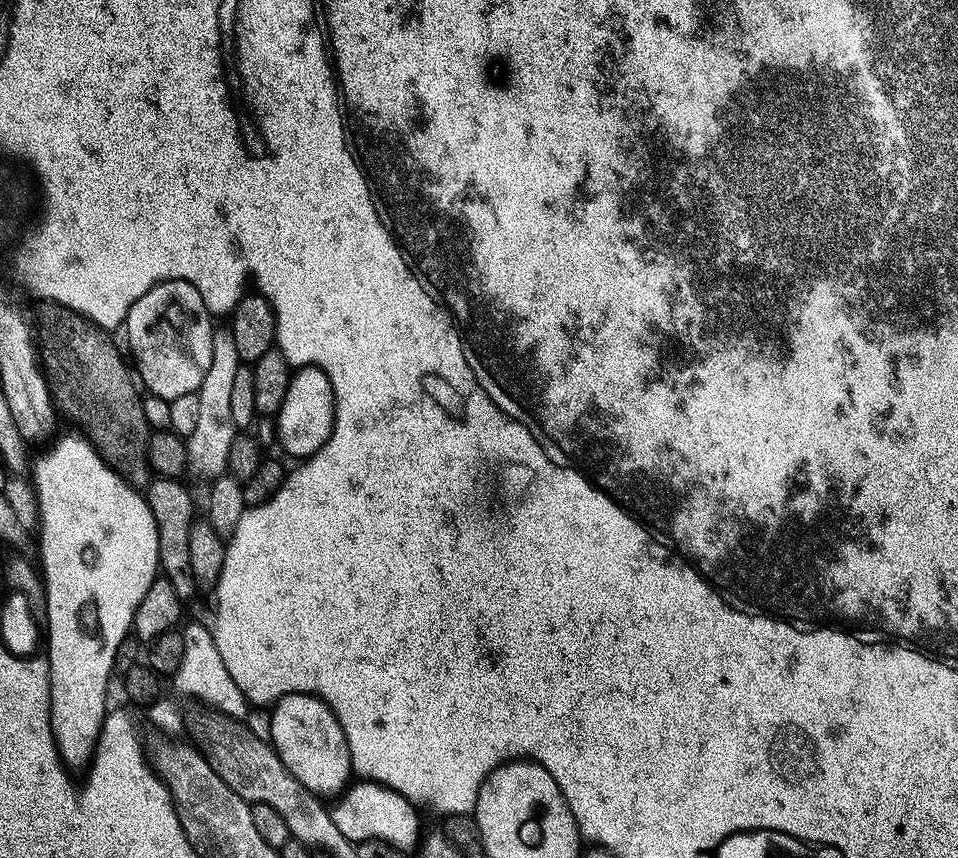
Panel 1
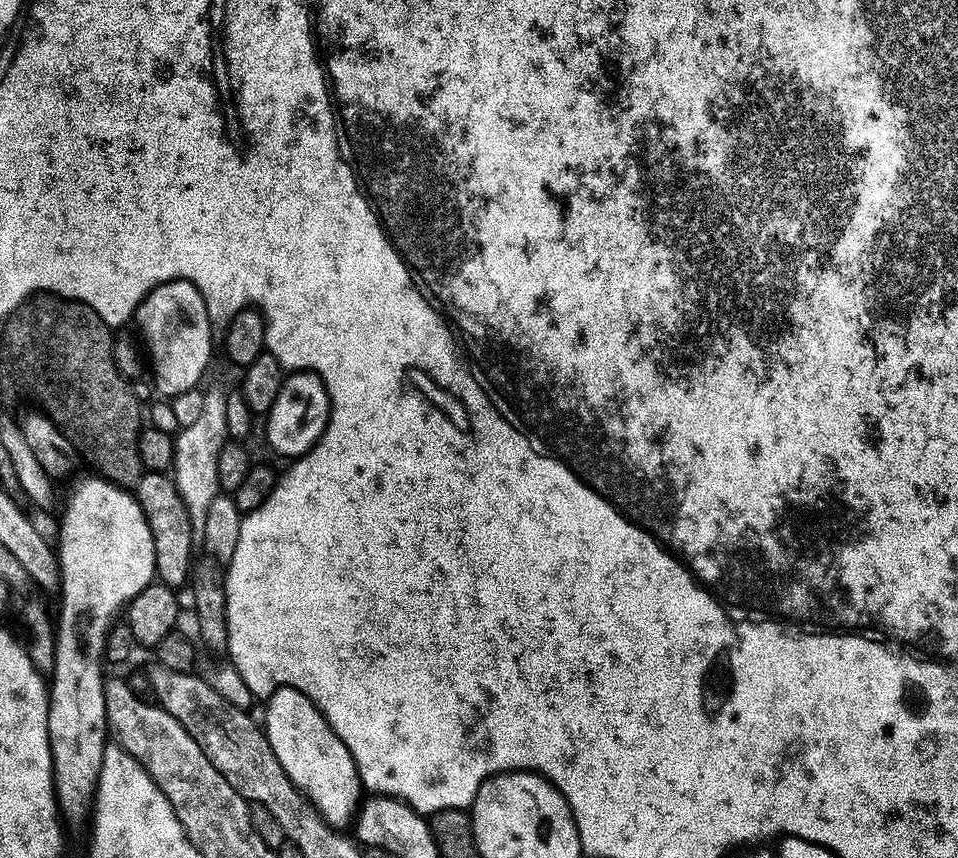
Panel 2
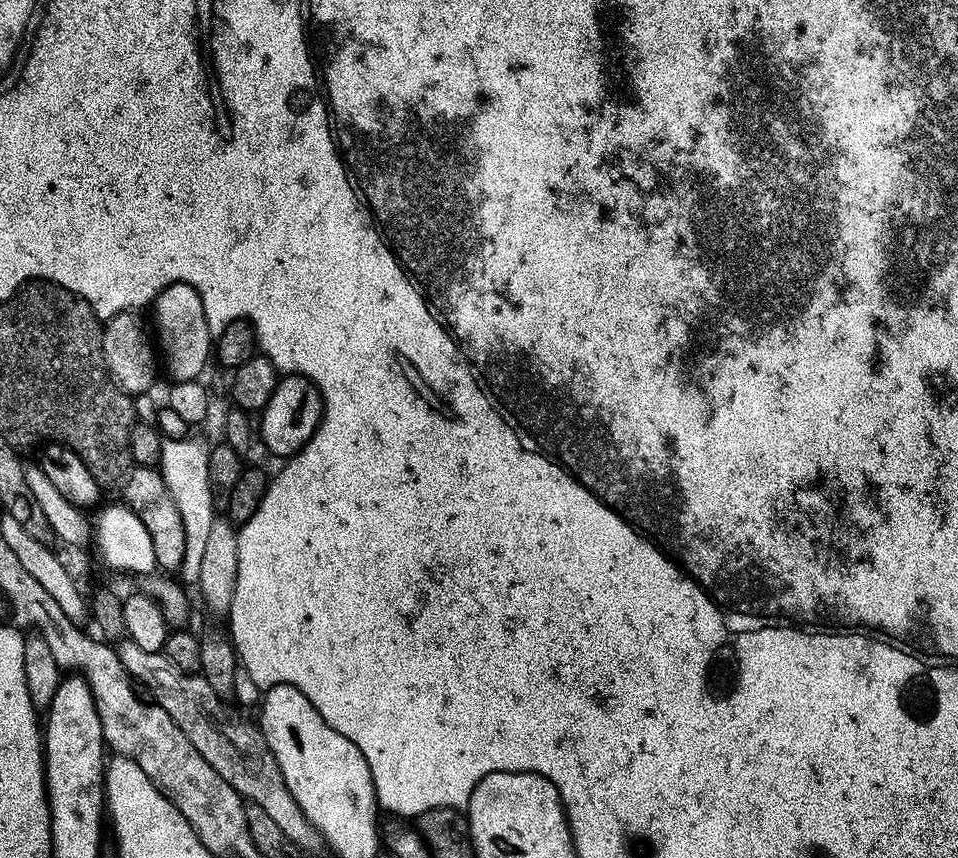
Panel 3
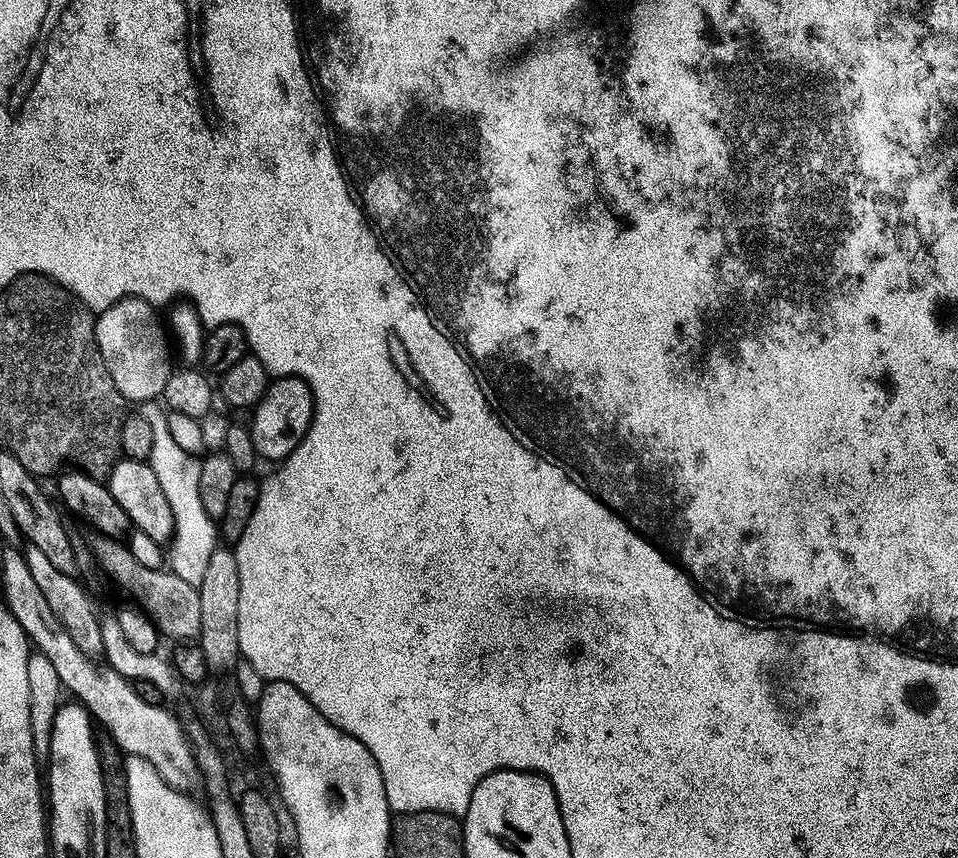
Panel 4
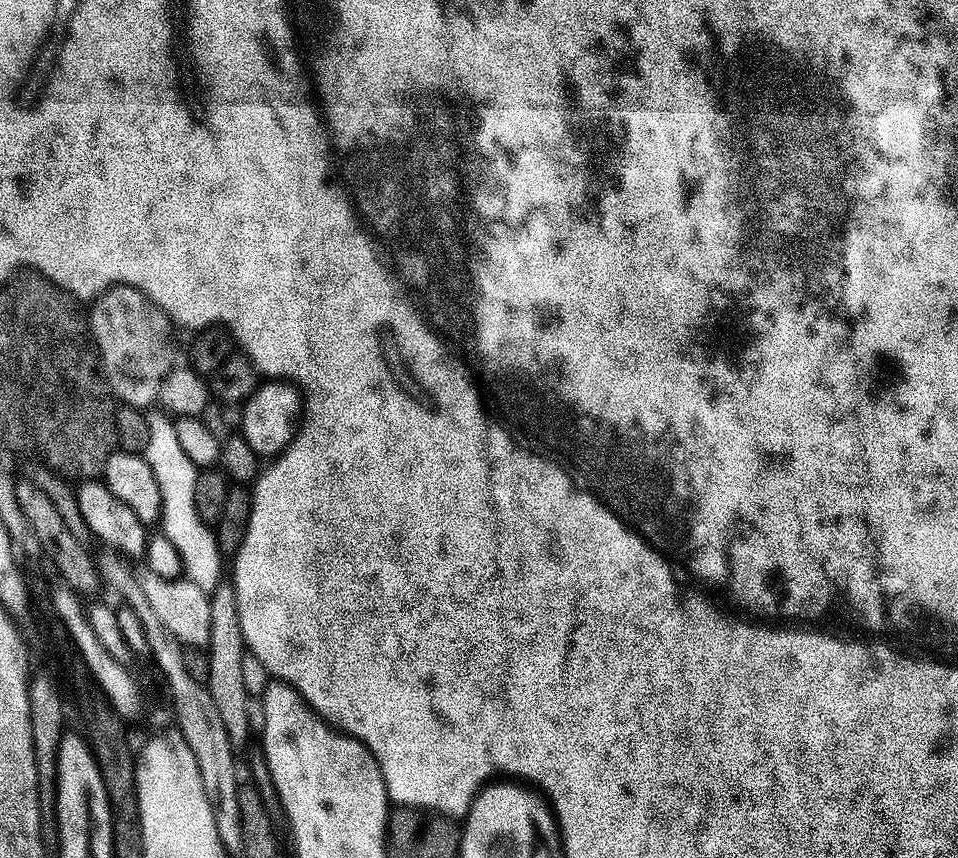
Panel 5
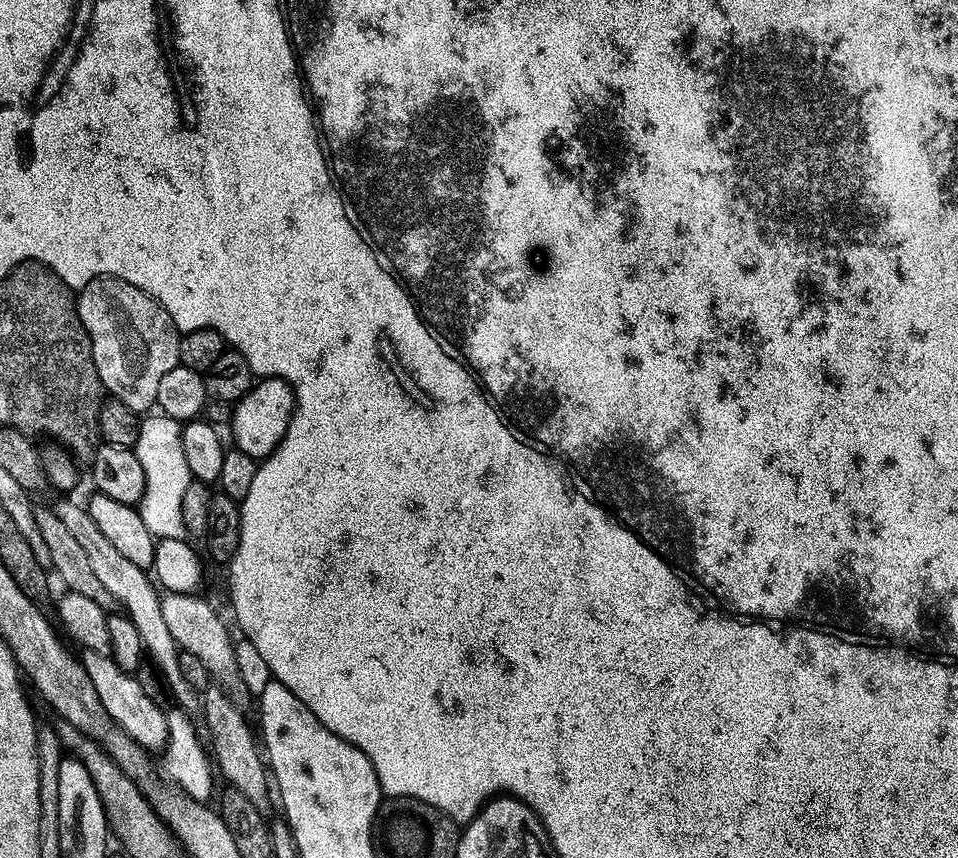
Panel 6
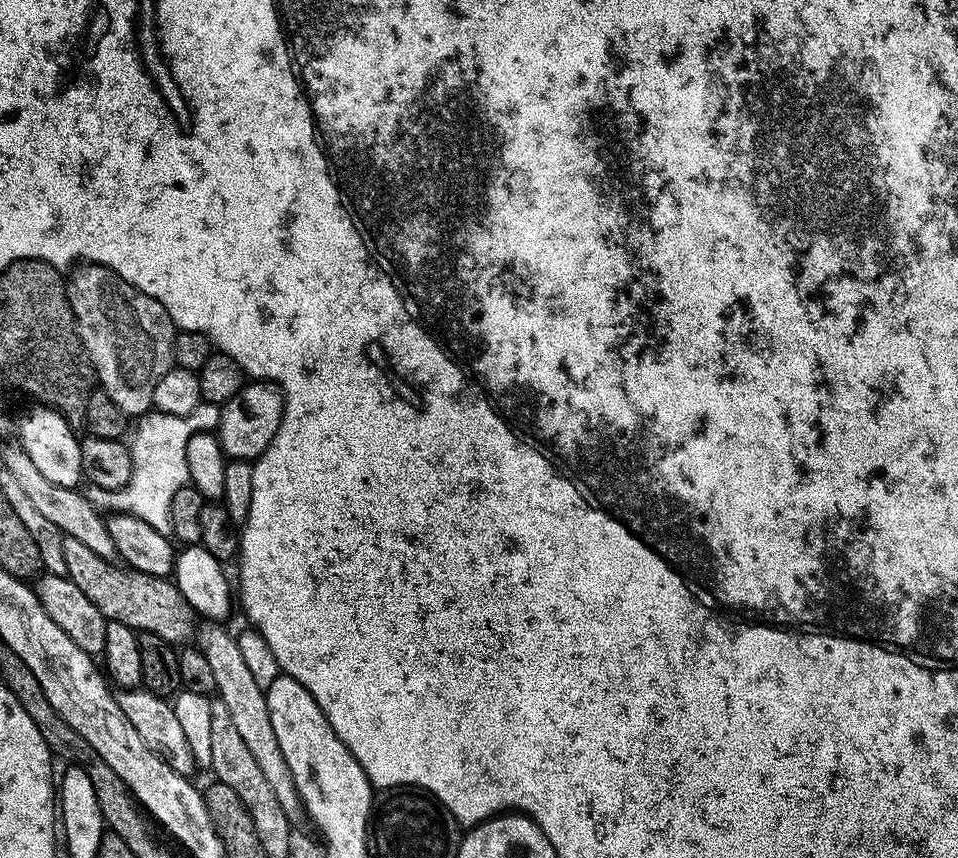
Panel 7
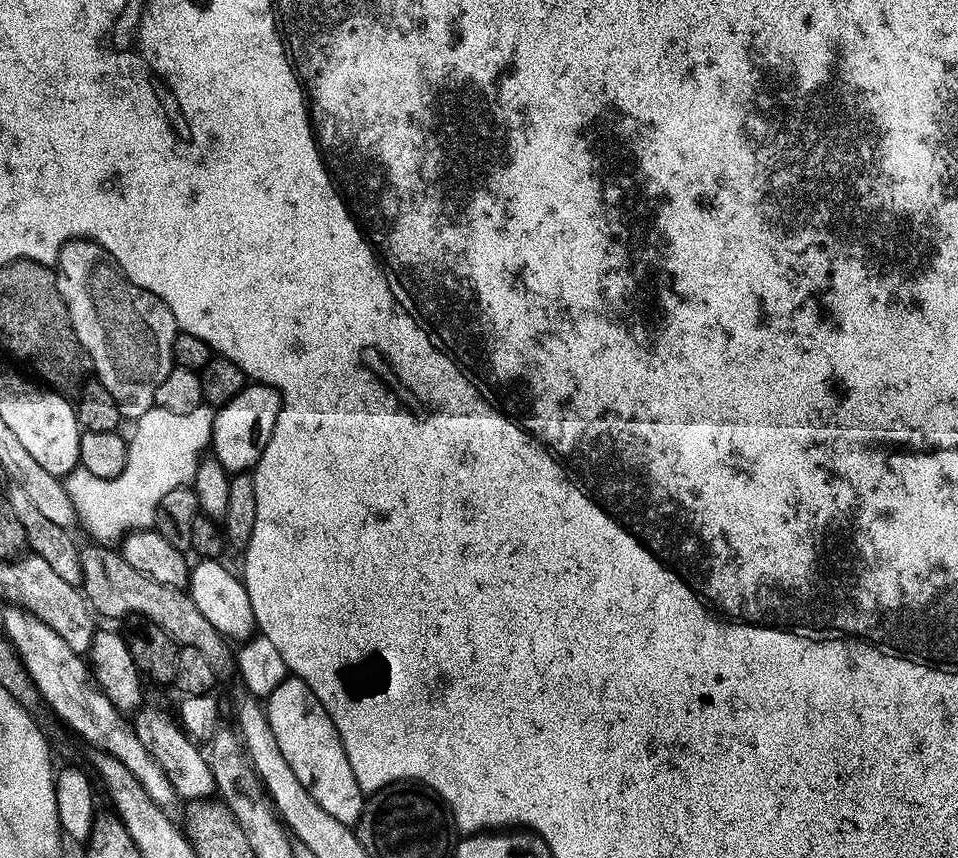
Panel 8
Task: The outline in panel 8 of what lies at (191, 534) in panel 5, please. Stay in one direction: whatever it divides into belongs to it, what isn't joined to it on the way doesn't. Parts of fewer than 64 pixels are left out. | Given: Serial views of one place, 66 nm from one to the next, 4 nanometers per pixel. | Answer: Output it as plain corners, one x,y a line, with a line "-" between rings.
205,403
190,410
190,414
173,414
171,410
150,408
134,422
133,428
136,429
128,440
128,457
122,474
114,478
98,478
98,474
90,474
90,470
77,466
70,475
63,477
64,488
70,494
70,502
74,502
76,515
92,535
89,537
99,537
96,536
99,532
127,534
135,528
152,528
156,523
156,507
166,493
183,484
193,483
201,459
212,443
212,423
215,417
215,411

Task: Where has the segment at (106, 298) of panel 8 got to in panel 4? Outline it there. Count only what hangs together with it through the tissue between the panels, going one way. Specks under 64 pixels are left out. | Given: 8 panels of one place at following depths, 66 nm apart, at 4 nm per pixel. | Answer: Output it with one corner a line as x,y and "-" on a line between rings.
128,296
97,315
95,338
103,362
119,393
129,403
145,404
157,399
164,391
172,373
170,342
156,314
157,309
144,299

